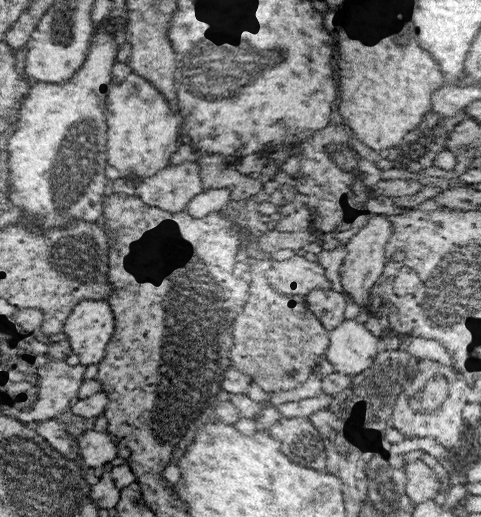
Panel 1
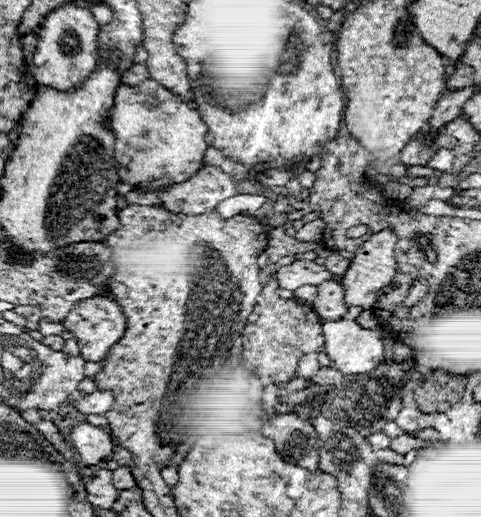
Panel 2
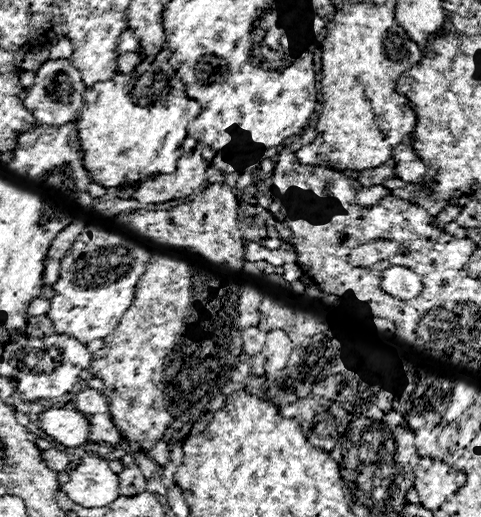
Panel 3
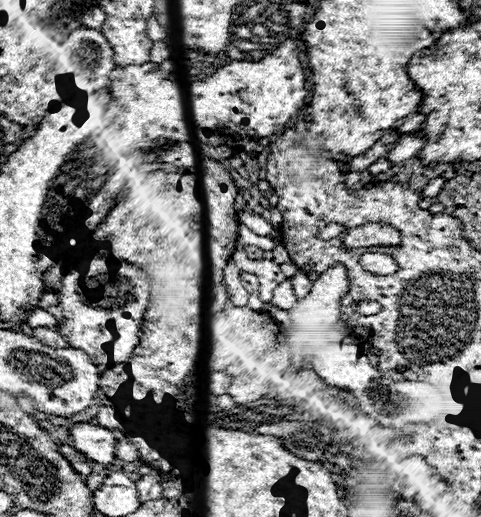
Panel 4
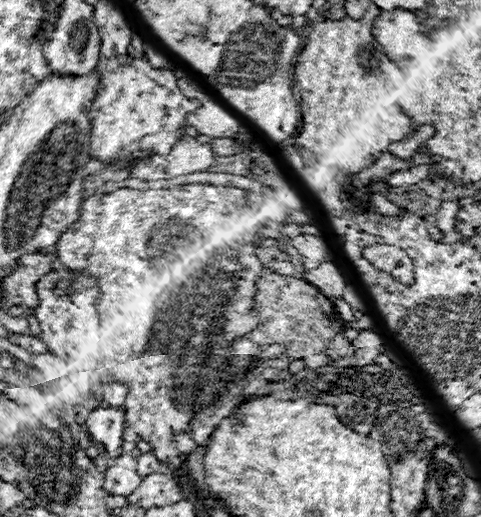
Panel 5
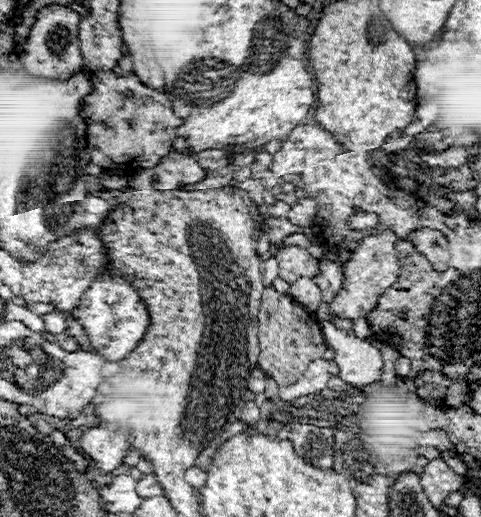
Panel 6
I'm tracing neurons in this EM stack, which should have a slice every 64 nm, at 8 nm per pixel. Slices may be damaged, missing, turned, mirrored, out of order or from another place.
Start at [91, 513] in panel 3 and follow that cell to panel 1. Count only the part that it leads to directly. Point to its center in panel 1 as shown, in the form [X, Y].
[131, 509]

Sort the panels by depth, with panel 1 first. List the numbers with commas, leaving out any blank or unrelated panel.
1, 2, 6, 5, 4, 3

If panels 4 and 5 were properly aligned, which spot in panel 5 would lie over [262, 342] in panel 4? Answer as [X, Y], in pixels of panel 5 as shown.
[311, 315]

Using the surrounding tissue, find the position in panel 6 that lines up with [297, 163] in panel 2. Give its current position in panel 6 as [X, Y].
[259, 146]

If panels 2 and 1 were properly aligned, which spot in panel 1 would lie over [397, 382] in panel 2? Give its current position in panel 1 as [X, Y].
[390, 380]

